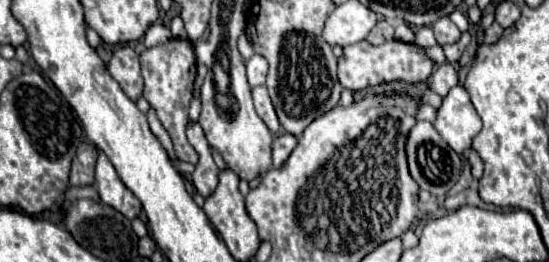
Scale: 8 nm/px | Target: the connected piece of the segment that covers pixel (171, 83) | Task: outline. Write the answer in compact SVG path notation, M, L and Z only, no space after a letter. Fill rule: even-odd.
M171 38L169 42L161 46L147 48L141 54L141 74L145 78L143 98L151 104L151 108L155 108L161 124L169 132L177 158L195 164L197 152L191 148L191 144L185 138L185 126L189 118L187 112L189 112L189 104L193 98L193 82L195 82L195 54L193 54L189 40Z

